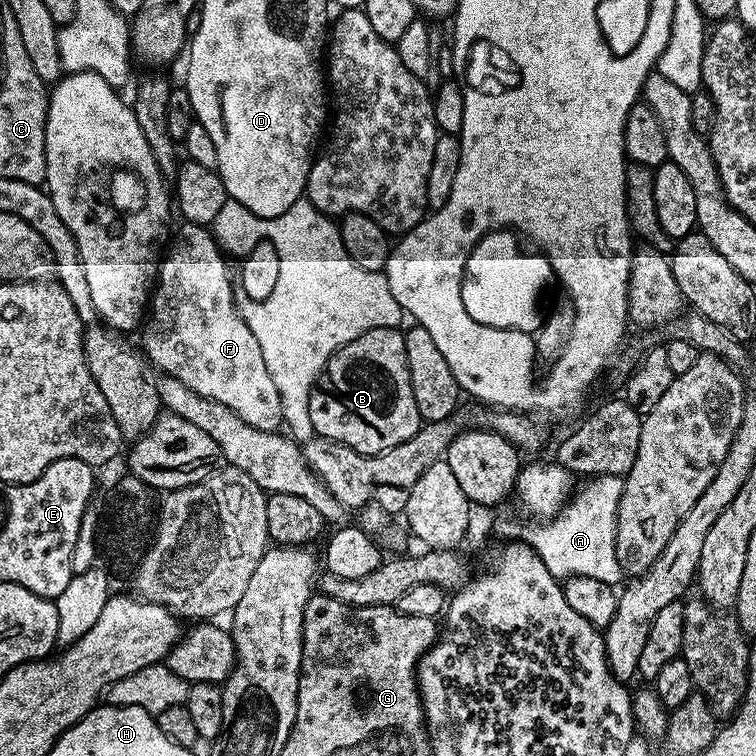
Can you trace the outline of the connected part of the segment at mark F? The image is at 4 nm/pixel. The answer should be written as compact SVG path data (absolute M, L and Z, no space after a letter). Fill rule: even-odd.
M187 222L181 225L177 232L175 229L160 262L150 311L142 325L143 355L153 369L161 368L159 371L163 375L173 376L178 382L190 386L190 390L202 394L202 398L222 402L222 406L238 414L242 422L263 432L277 431L284 418L284 404L280 400L278 386L274 386L274 378L270 378L270 370L266 370L262 346L258 346L258 338L254 338L250 326L246 326L240 316L234 291L234 276L233 273L232 276L228 273L225 253L205 225Z

